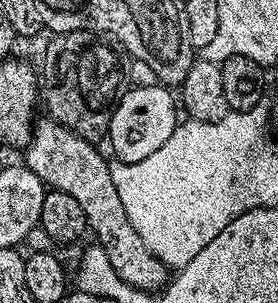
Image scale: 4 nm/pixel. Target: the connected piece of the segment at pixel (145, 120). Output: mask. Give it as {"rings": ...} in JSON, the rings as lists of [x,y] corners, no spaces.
{"rings":[[[157,84],[150,87],[130,87],[122,94],[116,111],[112,115],[108,145],[114,148],[114,157],[125,165],[140,163],[140,159],[148,159],[152,151],[156,151],[168,140],[168,135],[180,124],[180,109],[169,88]]]}

